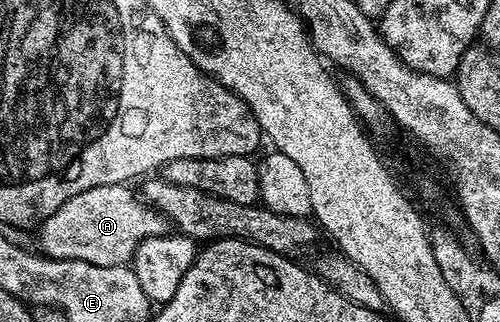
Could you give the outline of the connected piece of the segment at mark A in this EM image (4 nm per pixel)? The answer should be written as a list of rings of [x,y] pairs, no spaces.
[[[128,184],[104,185],[91,187],[91,191],[79,191],[79,195],[71,195],[59,211],[55,211],[44,221],[36,226],[37,245],[42,254],[54,257],[56,261],[82,261],[99,267],[115,267],[126,264],[132,258],[134,251],[141,241],[152,237],[163,237],[170,232],[171,226],[168,219],[157,210],[145,204],[144,200],[135,193]]]

